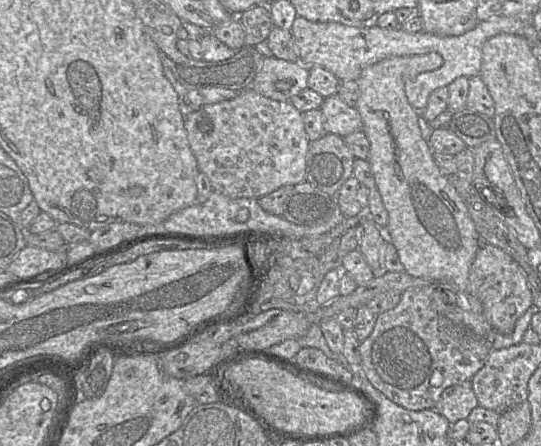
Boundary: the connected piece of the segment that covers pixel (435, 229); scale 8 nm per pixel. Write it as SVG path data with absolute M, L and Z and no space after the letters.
M431 52L425 55L391 56L366 66L356 80L359 86L356 108L361 116L362 130L370 143L368 162L376 188L388 213L385 233L397 250L404 266L404 272L416 278L454 287L457 290L455 304L444 302L442 290L433 292L432 301L436 311L454 323L469 328L477 335L489 337L493 332L492 327L487 321L481 302L470 292L469 285L470 269L476 253L481 248L481 238L455 187L441 174L433 157L434 151L422 137L418 124L420 113L412 108L405 94L406 81L415 78L422 72L436 70L442 64L442 56L439 53Z

